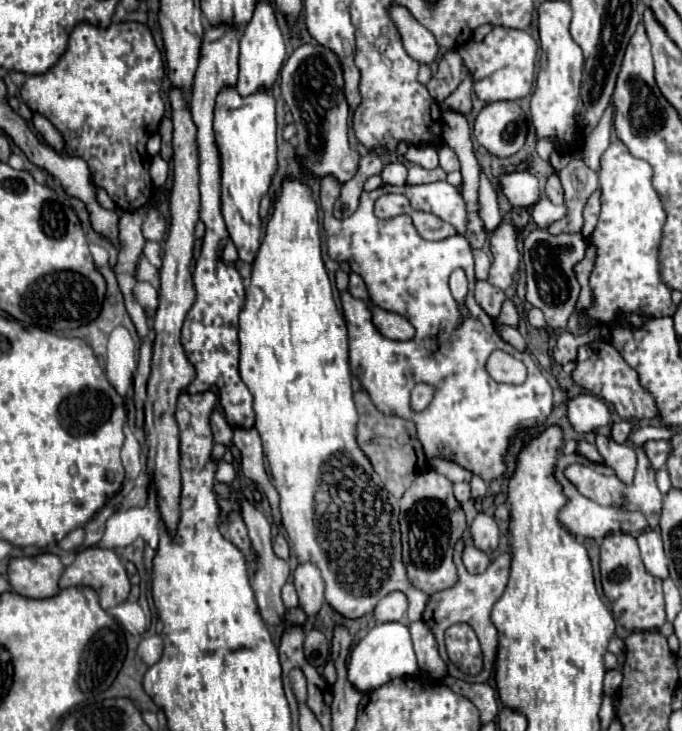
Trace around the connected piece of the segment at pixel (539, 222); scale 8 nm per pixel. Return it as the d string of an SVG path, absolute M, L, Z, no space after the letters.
M542 196L542 200L532 210L532 220L540 230L546 230L550 224L566 218L566 214L568 214L568 208L558 208L546 196Z

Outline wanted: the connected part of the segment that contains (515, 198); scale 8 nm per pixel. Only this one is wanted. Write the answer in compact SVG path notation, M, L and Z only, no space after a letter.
M508 174L500 180L502 192L518 208L530 208L540 200L540 182L534 174Z

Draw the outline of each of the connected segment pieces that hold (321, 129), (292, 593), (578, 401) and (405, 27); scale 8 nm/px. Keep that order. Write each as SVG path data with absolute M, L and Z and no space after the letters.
M318 42L302 44L282 66L282 98L290 106L294 124L298 126L298 156L302 166L314 176L336 176L340 182L354 178L360 162L360 154L348 146L348 102L344 96L342 62L330 50Z
M288 582L284 588L282 588L282 600L284 600L284 606L290 610L290 608L296 608L298 606L298 596L296 596L296 588L292 582Z
M578 394L568 402L568 418L576 432L596 432L612 420L610 406L594 394Z
M390 6L388 14L402 38L402 44L416 62L420 64L432 64L438 54L438 44L434 36L408 12L404 6Z

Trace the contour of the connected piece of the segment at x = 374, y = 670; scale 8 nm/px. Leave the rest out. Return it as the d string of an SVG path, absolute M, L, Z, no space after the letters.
M384 622L376 624L368 630L368 634L352 648L350 662L348 662L348 680L360 688L360 692L370 692L392 678L398 676L412 676L418 672L416 654L412 648L410 630L402 622Z

